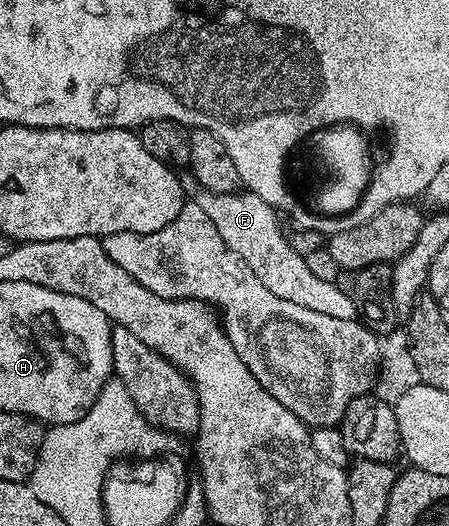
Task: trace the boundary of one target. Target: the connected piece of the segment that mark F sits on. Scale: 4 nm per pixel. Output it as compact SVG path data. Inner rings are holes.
M190 173L183 174L181 180L183 192L196 192L192 195L193 202L198 203L200 209L204 209L204 213L208 213L212 225L216 225L216 233L224 237L224 245L232 249L232 253L236 253L236 257L240 257L244 265L248 265L248 269L252 269L252 273L260 277L260 281L264 281L264 289L276 293L276 297L284 297L284 301L292 301L296 305L304 305L307 309L313 309L315 313L325 313L330 317L344 317L345 319L355 318L356 312L352 300L341 291L337 283L329 283L315 277L308 269L306 256L296 253L296 249L292 249L292 245L286 240L285 234L281 230L278 232L279 212L275 208L269 207L263 199L249 193L224 195L215 191L201 190L193 174Z

